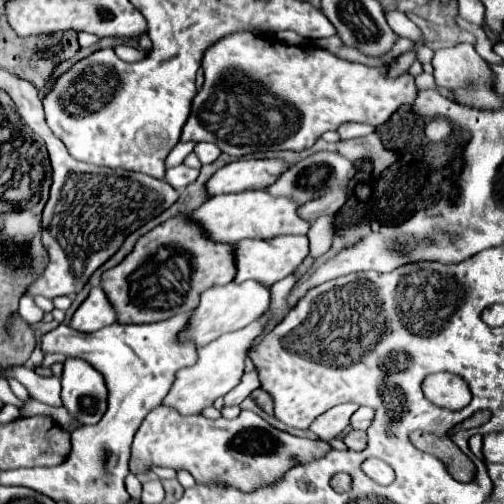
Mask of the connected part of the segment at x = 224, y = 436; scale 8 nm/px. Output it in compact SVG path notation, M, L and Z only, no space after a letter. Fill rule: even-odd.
M160 404L144 418L132 444L130 472L146 472L152 464L186 470L198 484L224 484L236 490L250 492L262 486L274 486L294 466L308 464L314 458L328 454L332 446L320 438L298 438L270 426L256 412L242 410L238 418L208 420L200 414L182 416L176 410Z

